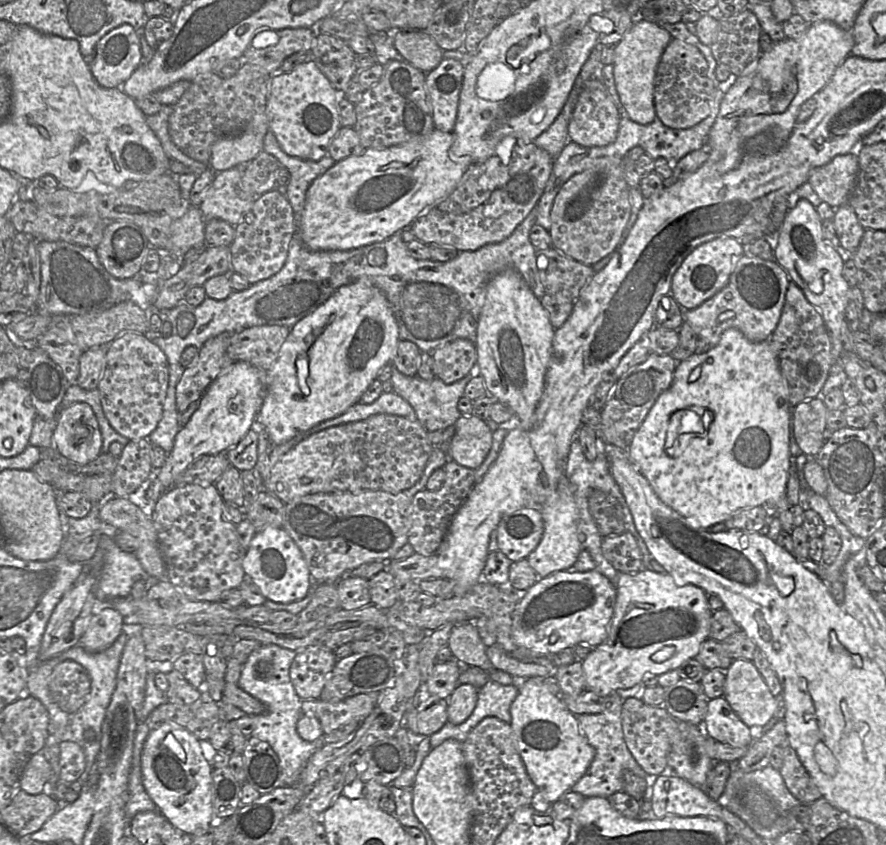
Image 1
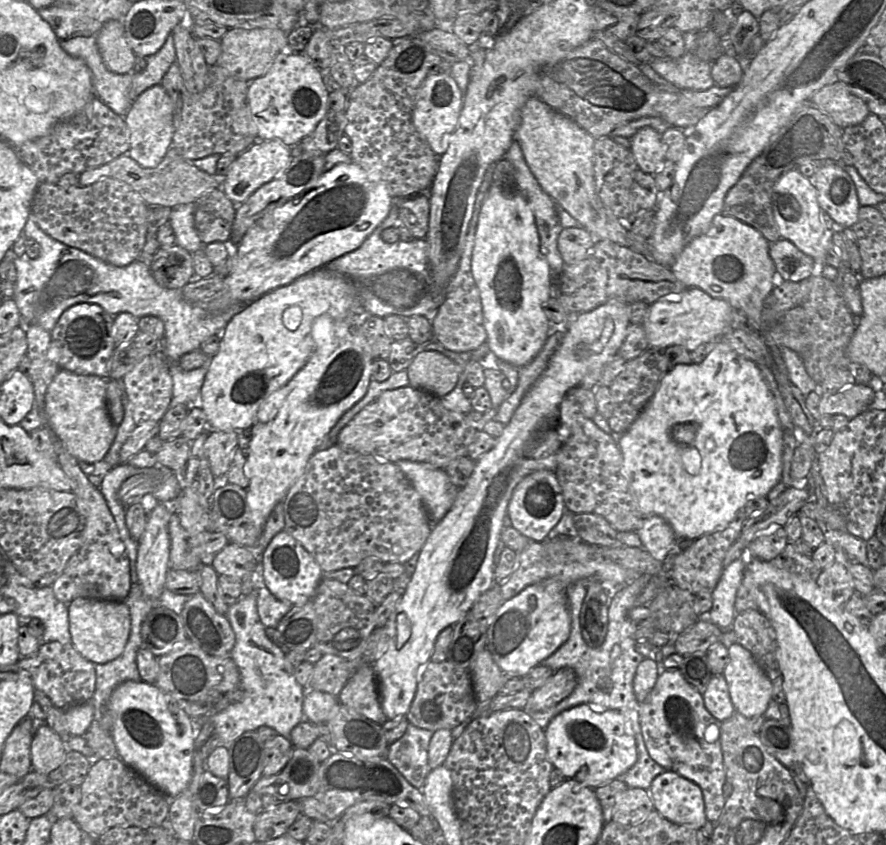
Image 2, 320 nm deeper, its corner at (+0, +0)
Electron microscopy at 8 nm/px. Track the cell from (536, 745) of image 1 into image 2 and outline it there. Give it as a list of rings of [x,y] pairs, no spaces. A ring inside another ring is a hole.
[[[582,704],[555,716],[545,729],[548,759],[567,779],[597,788],[628,771],[637,760],[637,746],[628,721],[617,710]]]

